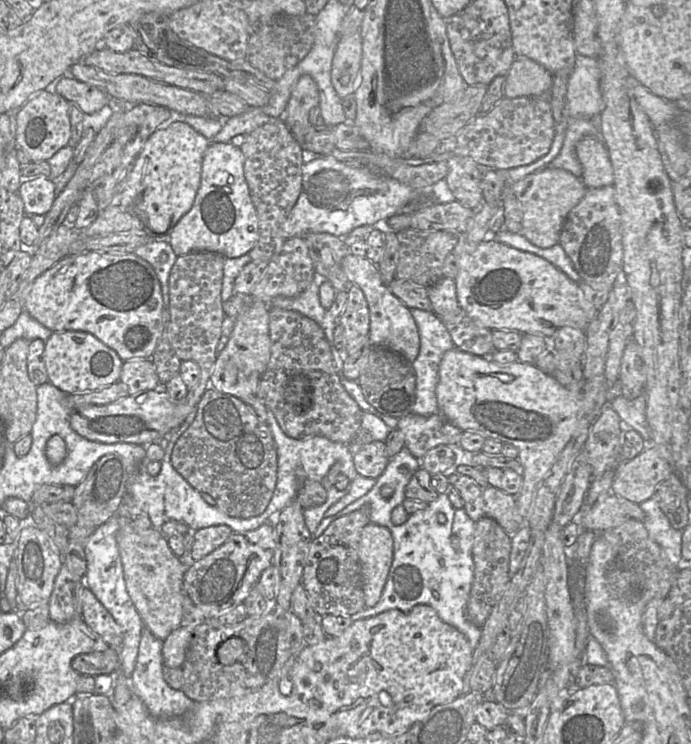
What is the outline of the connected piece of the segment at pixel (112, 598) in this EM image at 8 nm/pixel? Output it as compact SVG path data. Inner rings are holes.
M124 498L117 512L108 521L98 527L84 542L87 571L83 577L83 583L84 587L90 589L113 616L122 630L122 646L120 649L115 650L118 650L119 668L121 669L122 676L125 679L129 679L135 668L144 622L128 594L124 579L123 566L117 543L117 532L120 528L122 517L129 518Z

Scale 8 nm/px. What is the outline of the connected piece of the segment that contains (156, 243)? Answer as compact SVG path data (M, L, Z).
M153 240L141 245L134 253L153 267L161 286L164 306L167 308L169 274L178 256L170 243L162 240Z

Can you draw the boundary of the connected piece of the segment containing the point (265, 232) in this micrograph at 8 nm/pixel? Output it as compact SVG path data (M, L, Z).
M266 115L265 121L259 127L241 138L242 141L238 143L238 146L244 156L244 176L256 209L259 230L259 239L248 254L251 261L268 262L280 251L287 240L282 225L299 197L302 188L302 166L306 159L311 156L305 153L282 118Z

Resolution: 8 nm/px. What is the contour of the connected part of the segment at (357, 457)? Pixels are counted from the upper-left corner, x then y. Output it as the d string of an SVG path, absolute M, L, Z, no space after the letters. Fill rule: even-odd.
M371 441L363 445L354 455L353 462L359 475L377 479L385 470L389 457L384 441Z

